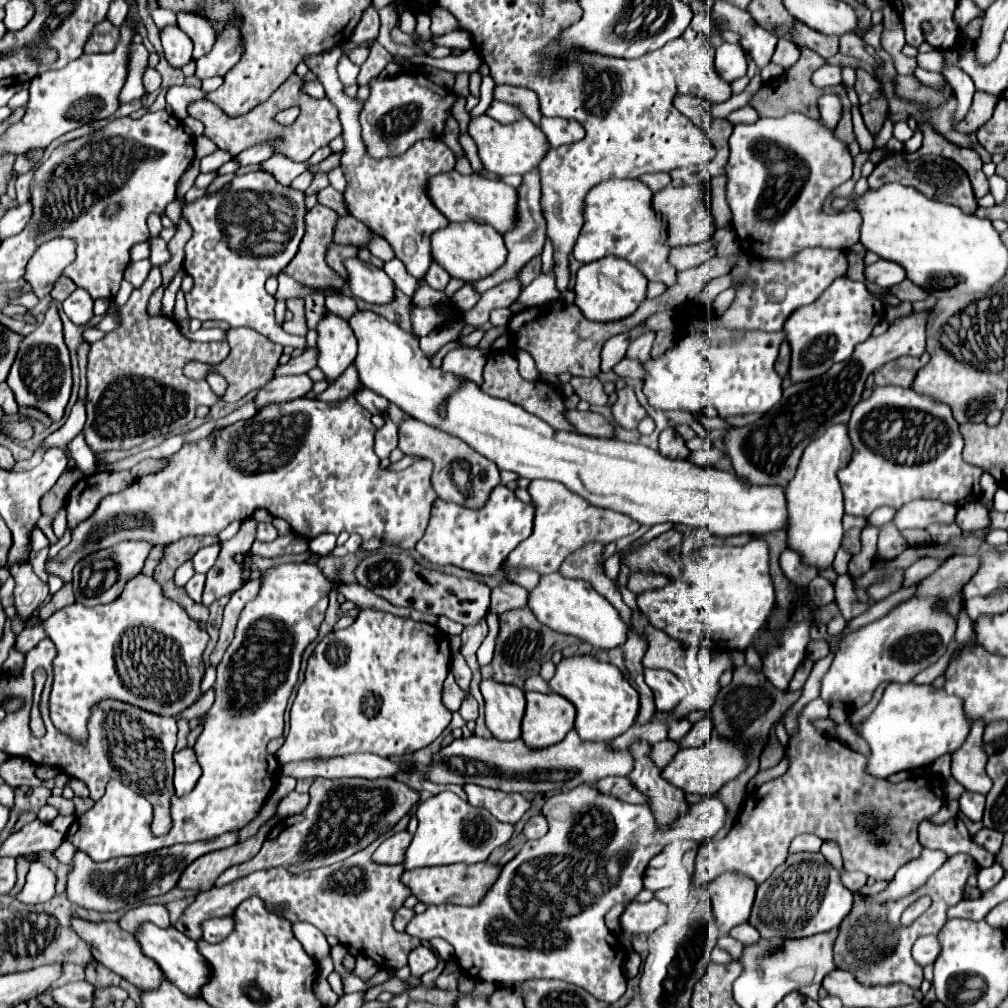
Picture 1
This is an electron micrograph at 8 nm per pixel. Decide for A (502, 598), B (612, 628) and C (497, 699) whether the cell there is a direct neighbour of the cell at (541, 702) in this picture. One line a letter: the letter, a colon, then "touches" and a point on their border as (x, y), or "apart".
A: apart
B: apart
C: touches (523, 714)

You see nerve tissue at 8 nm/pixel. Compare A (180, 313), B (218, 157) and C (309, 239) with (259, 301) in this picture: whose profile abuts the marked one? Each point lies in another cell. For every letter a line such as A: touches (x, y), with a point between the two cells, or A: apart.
A: touches (185, 305)
B: apart
C: touches (299, 243)

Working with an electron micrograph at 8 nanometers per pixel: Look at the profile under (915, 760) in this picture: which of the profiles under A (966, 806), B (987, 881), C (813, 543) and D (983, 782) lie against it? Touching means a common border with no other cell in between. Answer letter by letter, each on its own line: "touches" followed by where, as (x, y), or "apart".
A: apart
B: apart
C: apart
D: touches (965, 739)

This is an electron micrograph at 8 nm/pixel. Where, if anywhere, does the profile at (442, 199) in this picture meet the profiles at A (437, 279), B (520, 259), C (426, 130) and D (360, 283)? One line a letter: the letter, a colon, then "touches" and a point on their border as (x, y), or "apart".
A: apart
B: touches (515, 211)
C: apart
D: apart

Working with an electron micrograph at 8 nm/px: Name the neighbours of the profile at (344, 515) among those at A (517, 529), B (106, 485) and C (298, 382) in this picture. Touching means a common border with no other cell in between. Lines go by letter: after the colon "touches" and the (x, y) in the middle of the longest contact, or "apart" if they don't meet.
A: touches (427, 523)
B: touches (100, 502)
C: touches (283, 401)

